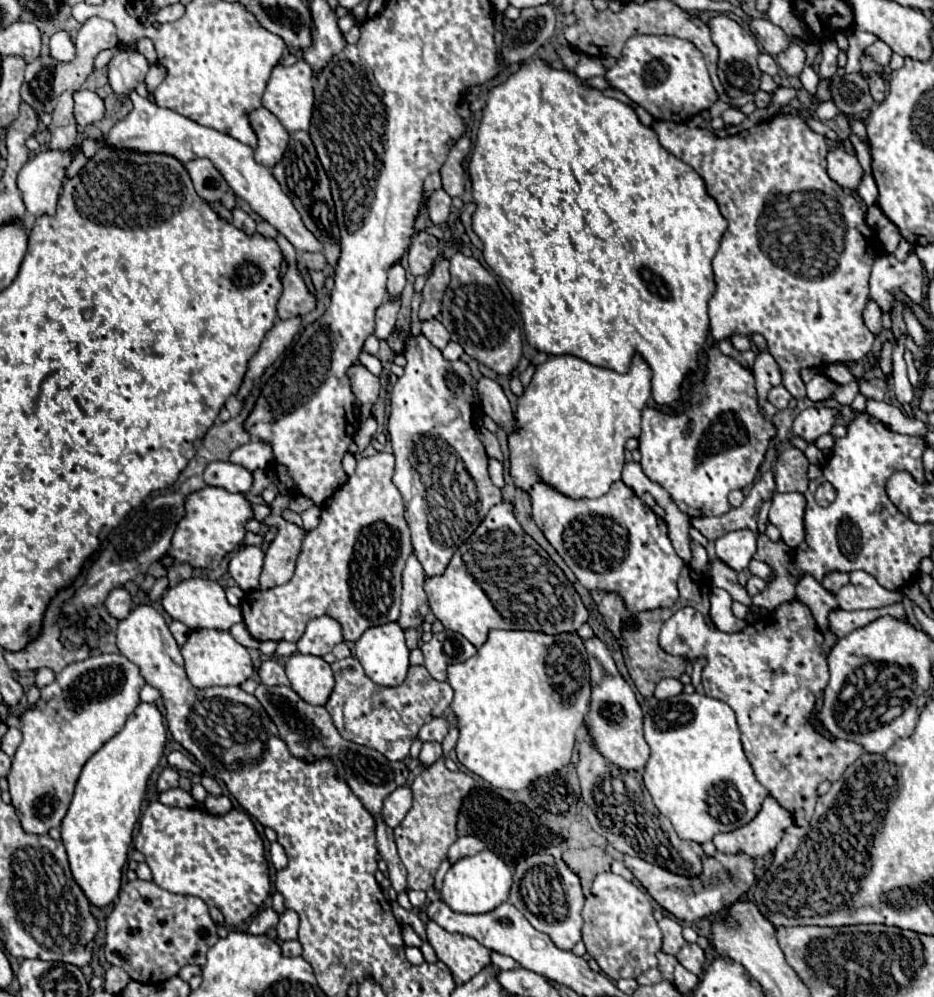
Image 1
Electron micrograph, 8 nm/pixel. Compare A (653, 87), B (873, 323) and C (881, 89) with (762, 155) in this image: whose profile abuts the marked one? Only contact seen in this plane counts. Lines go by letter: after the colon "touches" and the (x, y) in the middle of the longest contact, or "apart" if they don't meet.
A: touches (669, 120)
B: touches (863, 320)
C: apart

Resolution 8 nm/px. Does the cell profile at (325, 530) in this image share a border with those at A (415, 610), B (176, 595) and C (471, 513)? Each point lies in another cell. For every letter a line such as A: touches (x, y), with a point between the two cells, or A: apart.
A: touches (401, 586)
B: touches (241, 613)
C: touches (403, 501)

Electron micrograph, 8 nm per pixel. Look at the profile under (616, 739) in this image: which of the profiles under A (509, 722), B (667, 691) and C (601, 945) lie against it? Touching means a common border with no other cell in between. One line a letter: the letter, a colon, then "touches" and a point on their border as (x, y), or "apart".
A: touches (589, 682)
B: apart
C: apart

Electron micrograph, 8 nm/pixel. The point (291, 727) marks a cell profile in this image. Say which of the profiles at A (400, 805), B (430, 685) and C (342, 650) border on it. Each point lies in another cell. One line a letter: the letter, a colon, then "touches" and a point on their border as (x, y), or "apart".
A: touches (383, 804)
B: touches (357, 742)
C: apart

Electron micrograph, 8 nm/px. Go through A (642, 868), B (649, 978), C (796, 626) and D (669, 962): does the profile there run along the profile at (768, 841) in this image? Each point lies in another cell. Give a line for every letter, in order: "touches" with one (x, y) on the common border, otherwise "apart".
A: touches (739, 853)
B: apart
C: touches (783, 807)
D: apart

